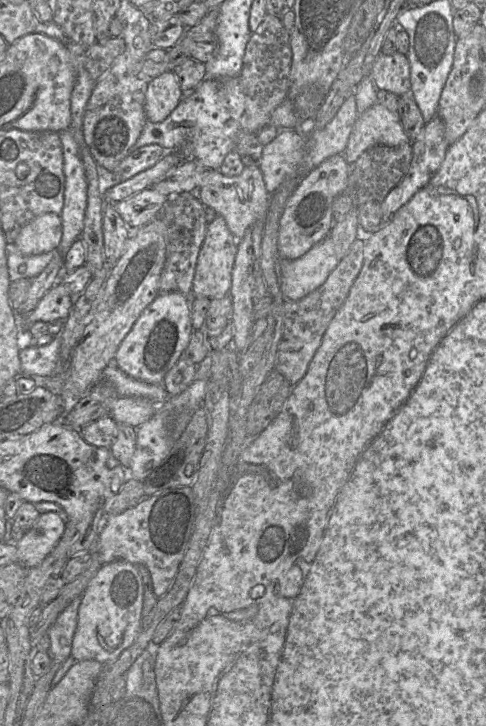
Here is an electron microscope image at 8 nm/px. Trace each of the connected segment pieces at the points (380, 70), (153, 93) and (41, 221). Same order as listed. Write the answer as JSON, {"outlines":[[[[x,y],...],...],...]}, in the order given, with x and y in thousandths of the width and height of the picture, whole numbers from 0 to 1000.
{"outlines":[[[[817,70],[807,76],[782,73],[767,87],[761,106],[778,124],[794,124],[823,134],[846,123],[837,76]]],[[[342,98],[305,113],[296,152],[300,164],[327,169],[340,165],[377,134],[358,98]]],[[[93,293],[53,309],[29,336],[49,351],[80,351],[115,346],[128,328],[128,306],[121,296]]]]}

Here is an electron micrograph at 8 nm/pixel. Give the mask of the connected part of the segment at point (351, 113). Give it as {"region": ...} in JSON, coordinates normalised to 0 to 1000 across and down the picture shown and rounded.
{"region":[[[730,129],[720,131],[700,146],[681,167],[663,178],[644,178],[636,185],[621,180],[572,178],[570,187],[541,201],[535,234],[547,260],[560,269],[591,245],[623,245],[665,222],[691,212],[706,212],[737,160]]]}

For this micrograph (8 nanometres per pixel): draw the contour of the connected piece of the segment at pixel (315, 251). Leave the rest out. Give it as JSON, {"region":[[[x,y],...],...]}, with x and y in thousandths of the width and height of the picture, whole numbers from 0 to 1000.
{"region":[[[677,324],[609,358],[578,357],[586,413],[613,415],[656,397],[698,360]]]}

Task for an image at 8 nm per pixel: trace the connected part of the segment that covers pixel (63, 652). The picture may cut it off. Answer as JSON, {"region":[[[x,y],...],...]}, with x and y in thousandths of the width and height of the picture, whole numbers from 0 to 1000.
{"region":[[[169,822],[148,831],[117,850],[97,873],[103,879],[101,899],[105,906],[132,912],[146,904],[148,883],[158,864],[160,839]]]}

